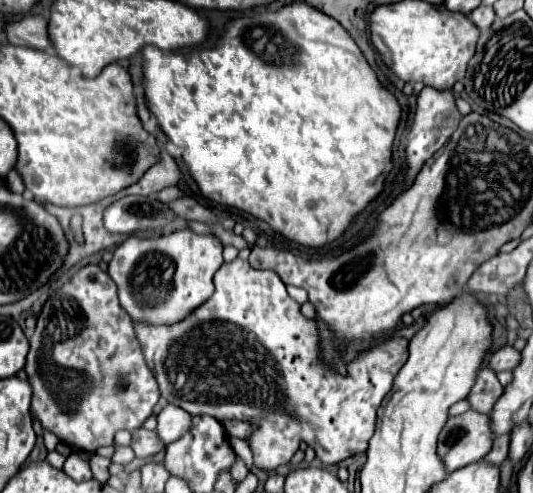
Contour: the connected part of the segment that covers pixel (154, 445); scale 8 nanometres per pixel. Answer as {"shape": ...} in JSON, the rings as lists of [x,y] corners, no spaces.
{"shape":[[[139,428],[133,432],[131,448],[135,450],[137,458],[149,458],[149,456],[155,456],[159,450],[163,450],[165,444],[159,440],[159,434],[155,430]]]}

